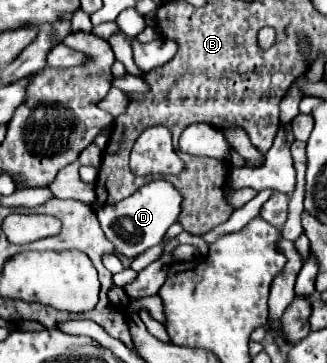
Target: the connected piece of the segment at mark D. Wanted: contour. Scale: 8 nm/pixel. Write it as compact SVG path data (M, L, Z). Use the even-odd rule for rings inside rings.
M152 180L138 188L132 196L116 202L116 206L102 206L96 214L106 238L114 244L116 254L136 257L147 249L159 244L166 234L166 230L178 222L182 198L180 192L168 180ZM134 242L138 242L136 255L134 255ZM128 244L128 246L126 246Z

